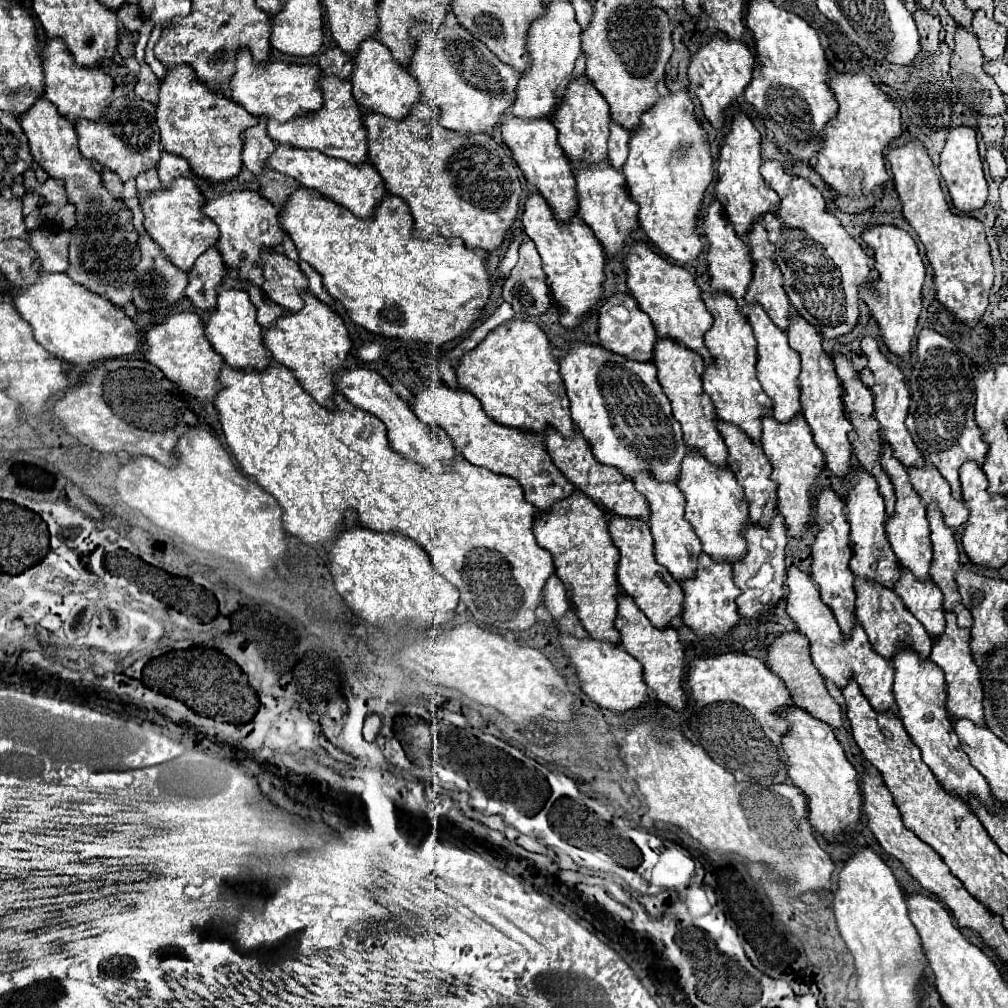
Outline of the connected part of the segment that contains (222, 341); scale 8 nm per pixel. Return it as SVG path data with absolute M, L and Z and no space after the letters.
M223 286L217 288L217 306L209 312L209 320L205 324L205 336L215 348L215 352L221 354L231 368L263 370L269 364L269 352L263 346L261 326L257 322L257 310L245 290L225 290Z

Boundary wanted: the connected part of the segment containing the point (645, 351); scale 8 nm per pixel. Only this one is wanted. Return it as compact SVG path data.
M629 294L609 296L597 312L597 322L599 322L597 336L599 336L599 342L601 342L603 348L617 352L617 354L627 354L627 358L651 360L653 344L657 340L657 330L649 322L649 316L633 300L633 296L629 296Z

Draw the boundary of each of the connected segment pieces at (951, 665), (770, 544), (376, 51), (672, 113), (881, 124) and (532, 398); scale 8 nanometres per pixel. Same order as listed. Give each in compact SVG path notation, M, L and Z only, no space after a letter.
M945 612L945 632L939 638L931 638L933 650L931 660L945 672L945 690L947 690L947 712L951 718L971 718L977 724L983 724L983 690L979 686L979 668L973 660L969 648L969 628L957 624L955 612Z
M775 516L767 528L753 524L751 520L745 524L743 538L747 540L747 554L743 560L733 562L733 582L741 588L741 596L737 598L739 614L745 618L757 618L765 614L777 600L785 598L785 546L787 546L787 530L783 524L783 516Z
M365 38L359 44L359 50L353 60L355 60L355 66L351 72L353 96L363 110L375 110L379 114L387 114L393 120L401 120L411 110L409 106L419 102L421 88L417 80L407 72L407 68L395 62L391 52L377 38Z
M685 90L667 92L659 96L657 102L641 114L639 124L631 130L629 138L629 156L623 164L623 174L631 198L639 204L639 224L649 236L649 240L669 258L685 264L699 256L703 242L695 228L695 218L699 216L701 200L705 188L713 180L713 158L709 152L709 142L705 130L697 124L693 114L693 102Z
M835 72L829 78L829 88L839 102L839 110L823 130L815 170L833 188L837 208L855 214L871 208L875 204L873 188L887 182L883 152L889 140L901 134L901 110L865 72Z
M507 320L499 324L485 340L459 358L455 374L459 388L467 388L475 394L487 416L495 422L533 432L543 432L545 426L553 426L571 438L575 428L559 364L545 332L535 322Z

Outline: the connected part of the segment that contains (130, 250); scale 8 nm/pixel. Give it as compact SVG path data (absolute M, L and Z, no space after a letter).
M43 94L35 104L19 118L23 132L29 138L33 158L47 170L51 178L63 178L69 202L77 208L77 224L73 228L69 244L69 270L67 274L87 286L89 290L111 300L119 308L131 302L131 290L135 282L135 266L139 262L137 232L131 222L131 214L123 210L119 202L103 188L97 166L81 158L77 148L77 134L73 122L57 112L57 106Z

